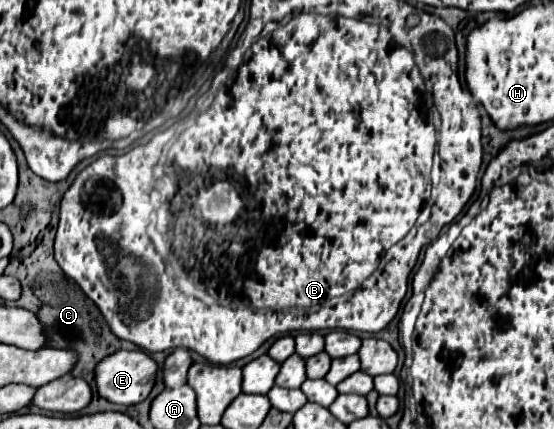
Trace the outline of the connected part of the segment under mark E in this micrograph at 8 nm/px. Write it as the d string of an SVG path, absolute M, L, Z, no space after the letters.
M115 351L95 365L97 393L99 393L99 397L103 397L111 403L135 405L149 395L157 369L159 369L157 363L143 351Z

